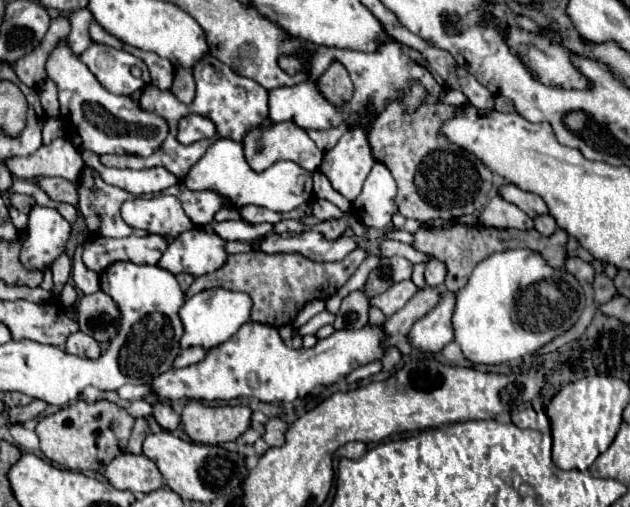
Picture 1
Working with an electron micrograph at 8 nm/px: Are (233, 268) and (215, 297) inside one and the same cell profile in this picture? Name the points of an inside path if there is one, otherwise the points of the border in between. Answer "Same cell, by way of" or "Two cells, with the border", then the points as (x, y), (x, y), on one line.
Two cells, with the border (186, 299), (203, 290), (216, 287), (246, 292), (253, 301), (251, 319)

